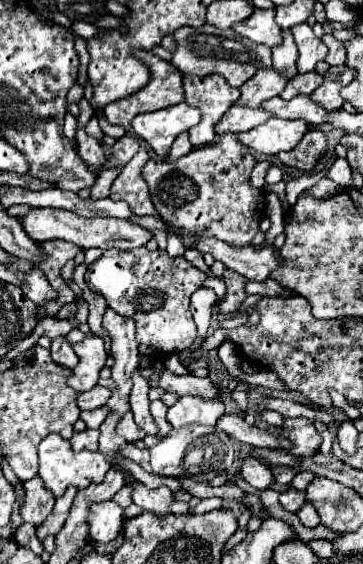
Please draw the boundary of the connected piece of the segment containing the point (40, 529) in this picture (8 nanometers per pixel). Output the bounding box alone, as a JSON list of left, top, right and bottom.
[37,488,77,540]

